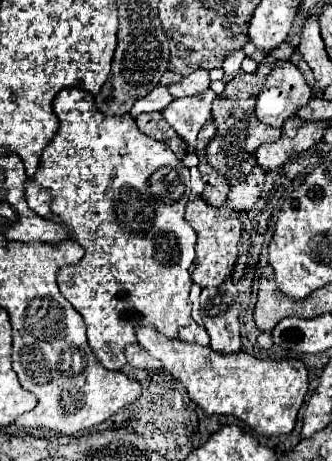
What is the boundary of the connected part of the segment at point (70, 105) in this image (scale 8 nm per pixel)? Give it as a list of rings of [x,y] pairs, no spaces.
[[[63,89],[57,93],[57,97],[53,99],[53,111],[57,115],[57,119],[61,121],[53,141],[47,145],[47,149],[41,155],[41,163],[39,169],[33,177],[27,179],[25,183],[25,199],[29,203],[29,207],[33,211],[37,211],[37,215],[51,219],[55,223],[59,223],[71,239],[75,239],[83,249],[83,261],[77,265],[65,265],[57,271],[57,285],[61,289],[61,295],[75,307],[75,311],[79,311],[85,319],[87,325],[87,339],[89,345],[95,353],[95,357],[111,371],[119,371],[127,361],[123,355],[125,345],[135,343],[135,329],[137,325],[155,325],[163,335],[167,337],[177,337],[177,329],[185,327],[191,321],[191,301],[189,301],[189,289],[193,285],[191,277],[189,277],[189,267],[195,259],[195,231],[191,229],[191,225],[185,221],[185,205],[189,201],[189,193],[191,193],[191,185],[189,185],[189,169],[183,165],[183,161],[179,161],[175,157],[175,153],[159,141],[153,141],[151,137],[143,135],[137,127],[135,127],[135,119],[127,113],[127,115],[115,115],[115,117],[105,117],[97,107],[93,97],[83,91],[83,89]]]

